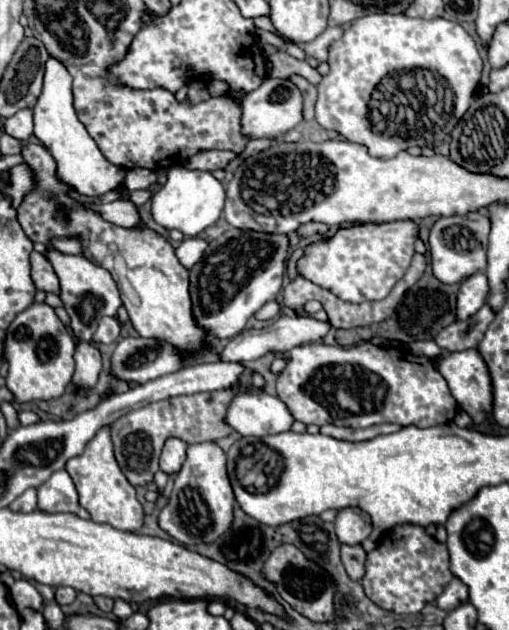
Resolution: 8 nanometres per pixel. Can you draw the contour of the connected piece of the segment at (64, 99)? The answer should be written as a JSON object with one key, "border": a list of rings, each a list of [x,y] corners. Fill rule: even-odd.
{"border":[[[49,56],[47,64],[45,64],[43,92],[33,108],[33,118],[35,118],[35,136],[45,144],[45,148],[55,158],[55,162],[57,162],[55,176],[59,176],[59,180],[63,180],[63,184],[75,188],[83,196],[103,196],[123,184],[125,170],[111,164],[101,154],[95,140],[89,136],[85,126],[79,122],[75,108],[73,108],[71,74],[53,56]]]}

